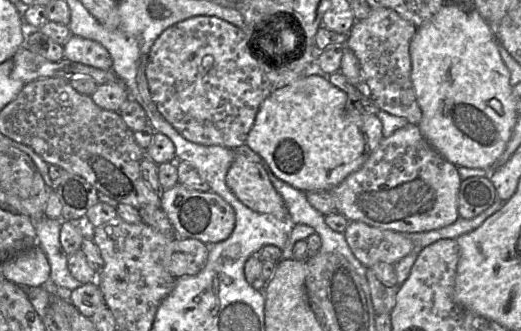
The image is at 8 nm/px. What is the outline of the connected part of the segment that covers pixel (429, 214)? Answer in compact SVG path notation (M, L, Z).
M408 123L405 127L396 130L391 136L383 138L363 166L359 170L348 175L339 185L330 190L330 192L335 199L336 212L344 215L349 221L364 222L380 229L392 230L404 234L413 234L449 226L459 218L458 194L461 183L462 180L458 173L458 167L446 160L432 147L421 133L418 125Z

